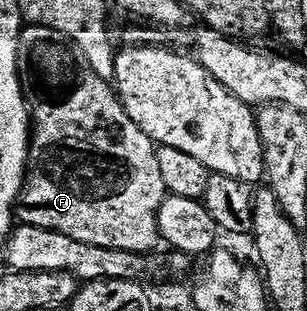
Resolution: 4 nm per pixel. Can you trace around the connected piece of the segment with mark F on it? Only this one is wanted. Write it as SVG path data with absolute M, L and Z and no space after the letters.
M37 25L23 26L18 32L18 82L22 85L22 96L26 98L26 105L30 112L30 151L26 154L26 178L22 180L22 192L18 194L16 204L16 219L19 224L30 224L44 229L52 229L56 233L64 233L64 237L72 237L81 243L88 245L100 245L111 247L117 251L136 251L150 253L154 246L159 246L160 236L158 233L158 210L168 192L164 185L164 177L160 177L160 165L156 165L154 152L156 144L131 121L128 113L122 110L122 103L111 84L105 79L96 77L84 62L81 55L73 46L51 37L52 32L48 27Z

